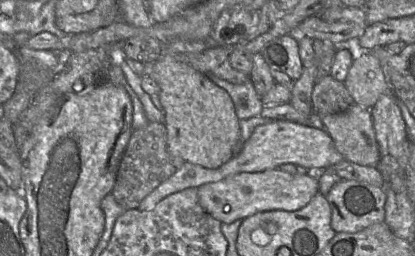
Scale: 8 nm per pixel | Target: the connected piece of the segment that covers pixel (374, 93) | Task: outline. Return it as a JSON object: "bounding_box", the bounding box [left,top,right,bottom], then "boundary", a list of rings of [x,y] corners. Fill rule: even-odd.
{"bounding_box":[343,51,391,109],"boundary":[[[364,51],[354,59],[343,83],[354,103],[368,109],[383,94],[391,91],[390,82],[379,60],[370,51]]]}

